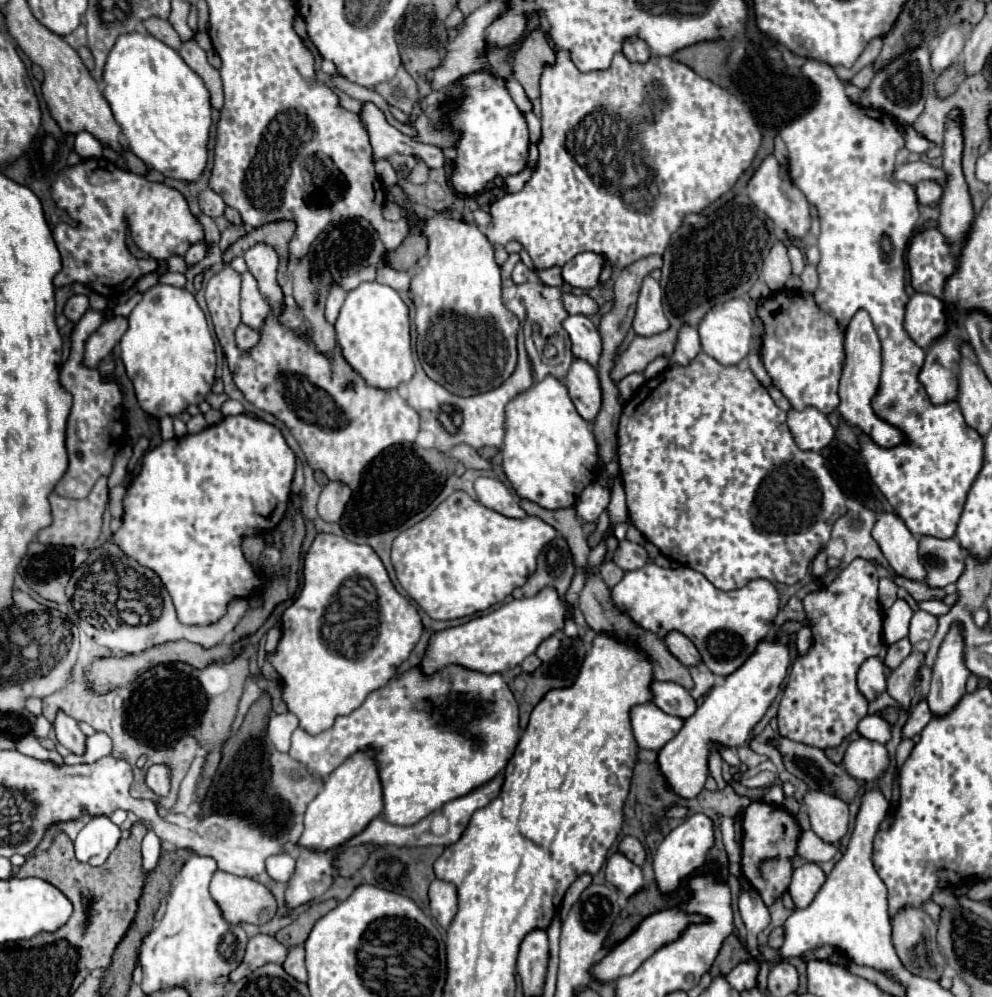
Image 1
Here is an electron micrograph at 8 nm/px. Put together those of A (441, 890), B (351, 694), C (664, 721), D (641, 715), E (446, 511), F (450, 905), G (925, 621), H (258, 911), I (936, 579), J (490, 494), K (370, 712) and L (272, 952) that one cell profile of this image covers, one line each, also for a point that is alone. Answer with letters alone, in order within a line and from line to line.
A F
B
C D
E
G
H
I
J
K
L

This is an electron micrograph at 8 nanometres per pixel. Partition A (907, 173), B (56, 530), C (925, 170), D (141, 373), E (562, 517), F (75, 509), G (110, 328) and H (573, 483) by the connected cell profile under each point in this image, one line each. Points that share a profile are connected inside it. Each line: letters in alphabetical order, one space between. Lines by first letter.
A C
B F
D
E
G
H

